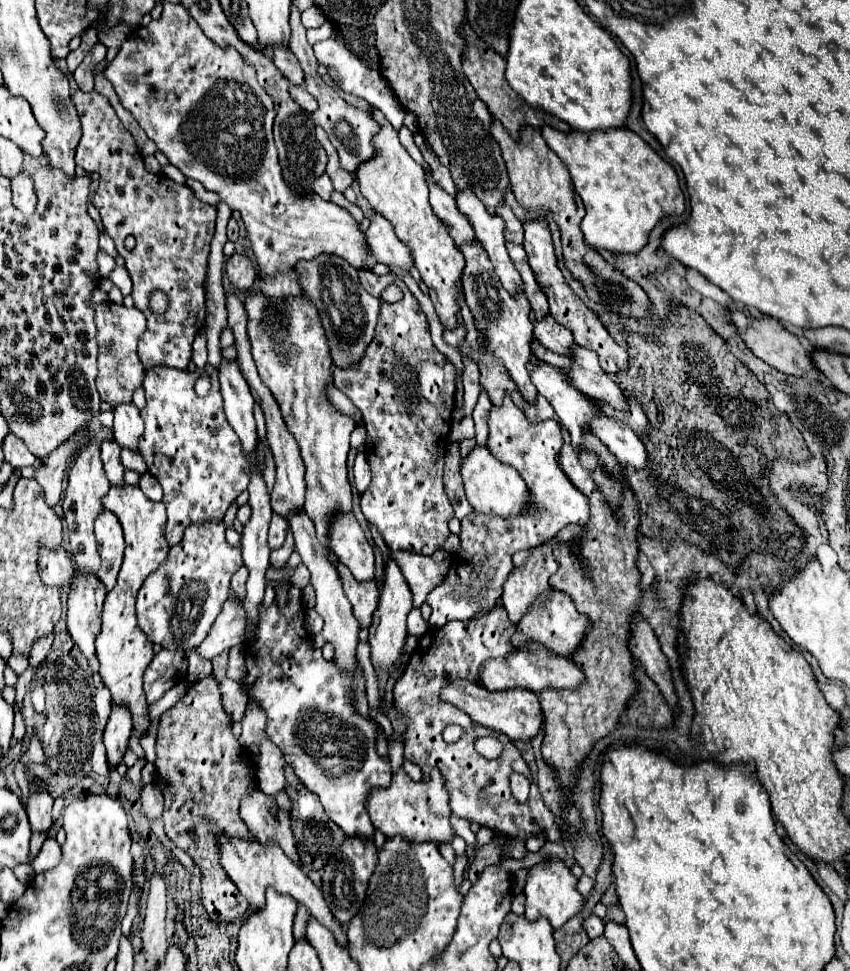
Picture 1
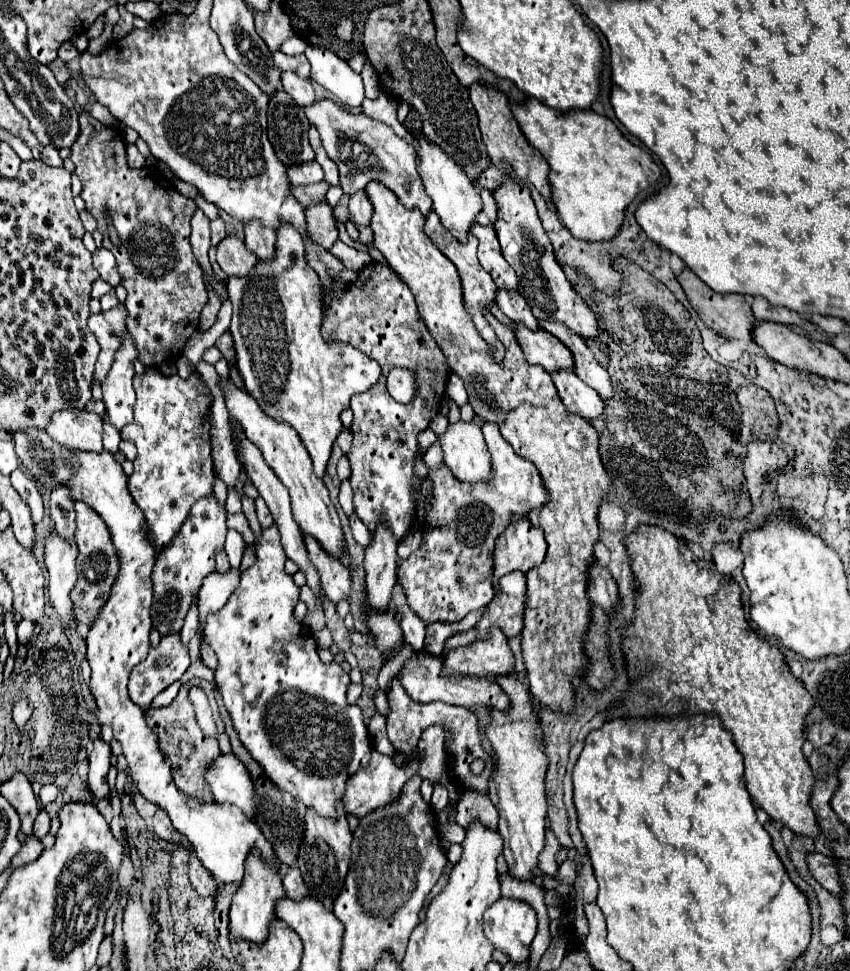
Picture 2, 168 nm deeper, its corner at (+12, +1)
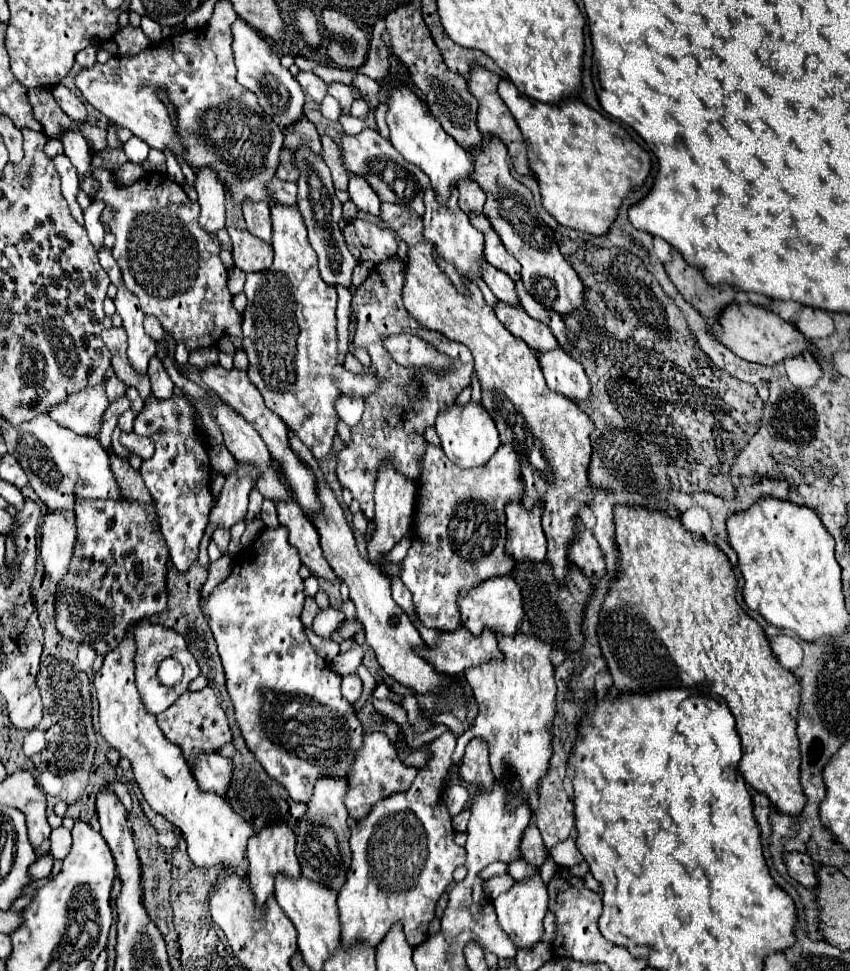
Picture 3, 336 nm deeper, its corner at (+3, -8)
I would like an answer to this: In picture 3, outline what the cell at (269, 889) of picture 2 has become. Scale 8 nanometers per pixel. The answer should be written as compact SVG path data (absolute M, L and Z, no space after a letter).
M279 821L279 825L267 825L267 829L255 831L255 837L251 837L251 841L247 843L247 859L249 859L251 891L255 895L257 905L265 905L267 897L273 895L277 873L287 873L289 877L301 875L301 867L295 855L295 833L287 825L287 821Z

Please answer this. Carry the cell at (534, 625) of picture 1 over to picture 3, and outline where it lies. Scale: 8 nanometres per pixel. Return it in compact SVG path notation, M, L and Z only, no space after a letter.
M511 575L489 577L487 581L483 581L483 585L477 585L475 589L467 589L467 591L459 593L459 611L463 617L463 625L473 635L481 635L483 627L501 629L505 635L511 635L519 629L519 625L523 621L523 613L525 613L523 601L521 601L521 591Z

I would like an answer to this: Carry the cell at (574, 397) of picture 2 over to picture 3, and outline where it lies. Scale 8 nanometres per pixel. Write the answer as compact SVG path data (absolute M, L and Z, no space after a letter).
M555 347L547 353L537 353L537 361L551 389L573 401L589 397L591 387L583 365L569 357L561 347Z

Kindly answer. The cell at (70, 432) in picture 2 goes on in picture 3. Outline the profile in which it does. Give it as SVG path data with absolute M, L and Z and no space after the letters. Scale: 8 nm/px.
M105 381L81 389L79 393L73 393L67 397L67 401L61 401L51 409L51 419L57 421L59 425L75 431L77 435L87 435L87 437L97 437L99 425L103 411L107 409L109 399L105 393Z

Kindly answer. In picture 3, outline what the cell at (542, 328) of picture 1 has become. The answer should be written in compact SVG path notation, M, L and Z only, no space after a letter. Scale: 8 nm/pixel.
M483 259L483 281L489 285L489 289L495 293L495 297L499 301L517 305L517 293L515 293L515 283L511 281L511 277L507 277L507 273L495 269L493 265L487 265L487 261Z

